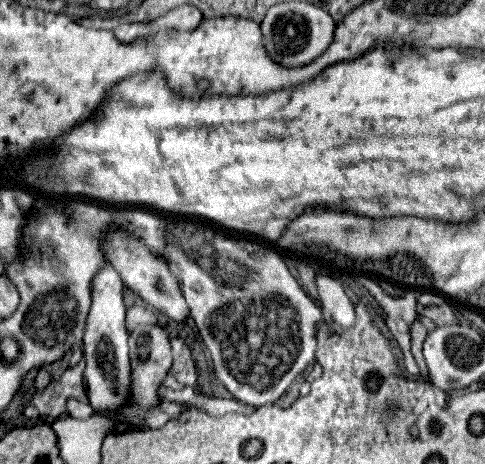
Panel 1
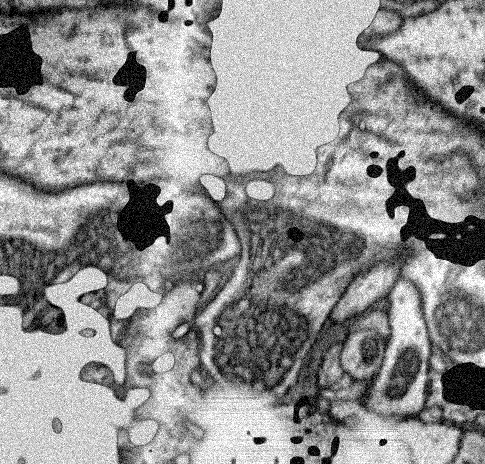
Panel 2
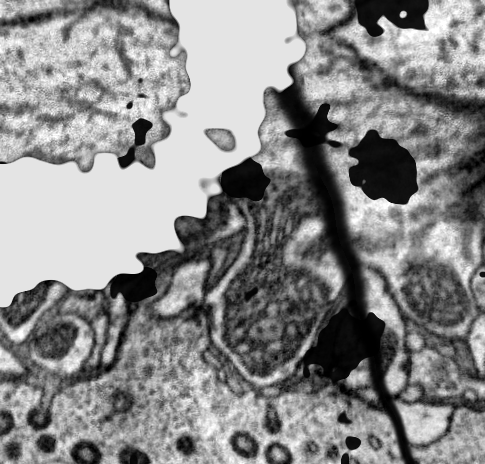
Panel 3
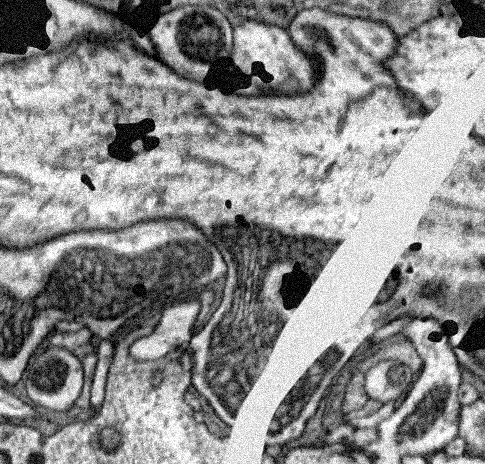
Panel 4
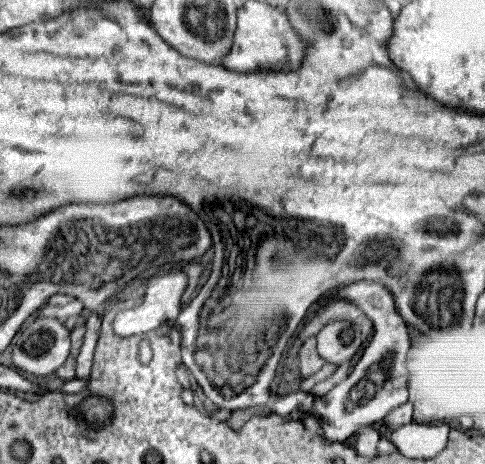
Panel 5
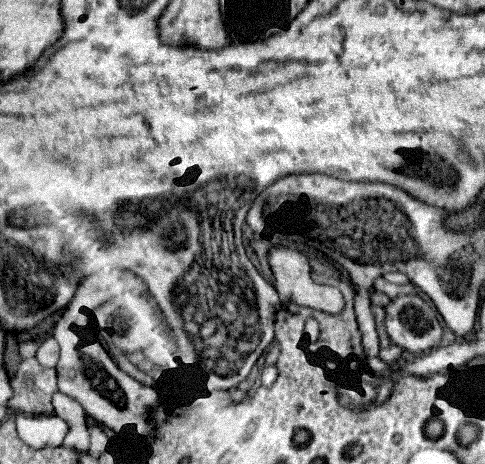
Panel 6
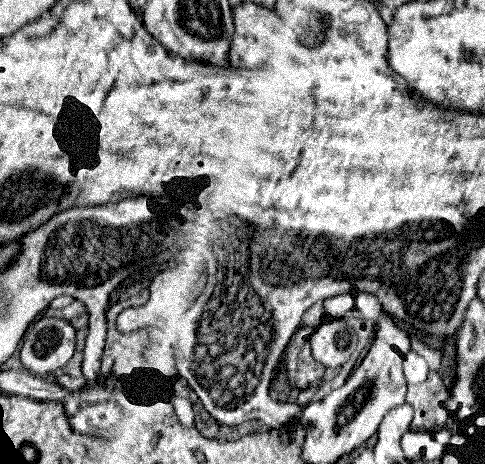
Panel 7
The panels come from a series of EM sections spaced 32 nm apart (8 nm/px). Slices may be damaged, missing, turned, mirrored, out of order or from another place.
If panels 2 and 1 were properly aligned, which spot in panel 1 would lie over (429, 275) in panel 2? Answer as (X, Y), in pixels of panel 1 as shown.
(87, 264)

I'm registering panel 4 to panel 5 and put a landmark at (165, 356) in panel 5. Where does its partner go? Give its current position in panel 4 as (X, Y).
(176, 380)

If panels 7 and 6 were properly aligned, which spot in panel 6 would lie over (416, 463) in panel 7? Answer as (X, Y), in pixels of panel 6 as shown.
(48, 449)

